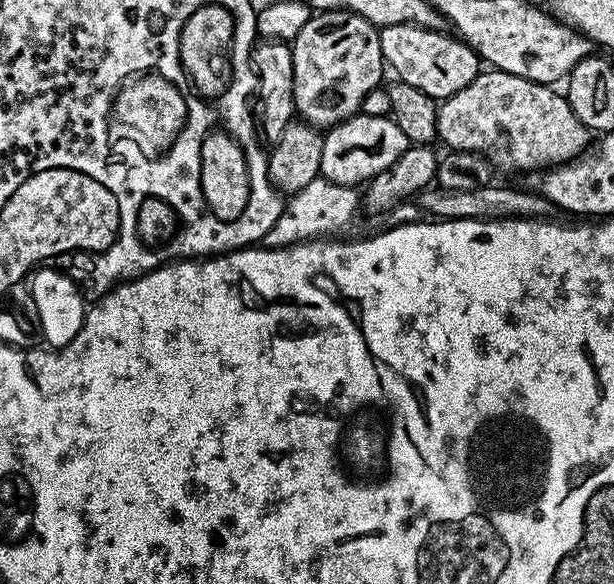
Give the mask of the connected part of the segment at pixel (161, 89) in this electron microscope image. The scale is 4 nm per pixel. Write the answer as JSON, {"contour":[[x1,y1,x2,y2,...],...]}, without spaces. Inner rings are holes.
{"contour":[[150,64,134,70,134,74,130,76,120,76,112,88,114,98,108,106,106,124,116,114,118,134,134,138,136,148,140,140,140,146,148,154,158,152,168,142,178,142,180,136,184,136,184,132,190,130,190,122,194,120,190,112,190,98,184,80,182,76,170,78,166,72,162,72,162,68]]}

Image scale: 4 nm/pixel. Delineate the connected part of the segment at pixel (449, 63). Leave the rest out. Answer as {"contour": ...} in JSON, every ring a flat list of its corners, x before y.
{"contour":[[402,24,379,29,379,34,385,65,391,71,392,68,396,71,395,75,399,80,410,86,418,86,418,90,422,90,422,94,431,96,437,102,442,102,448,96,458,94,458,90,470,86,470,82,474,82,474,78,479,76,482,71,482,61,476,55,475,50,447,31,436,31,434,29,424,29,418,25]]}

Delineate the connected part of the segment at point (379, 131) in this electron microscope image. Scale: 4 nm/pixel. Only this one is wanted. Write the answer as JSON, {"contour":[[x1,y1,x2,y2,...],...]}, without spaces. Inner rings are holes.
{"contour":[[357,114,327,129,323,137,320,176,332,183,351,186,363,185,378,174,382,174,382,170,394,166,394,162,398,162,398,154,402,154,410,146,406,134,402,134,402,130,391,115]]}

